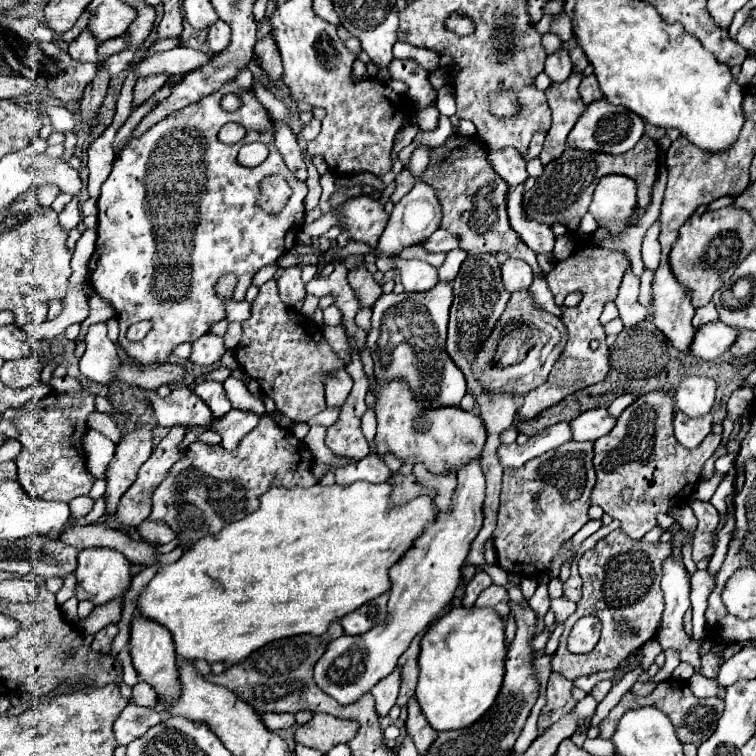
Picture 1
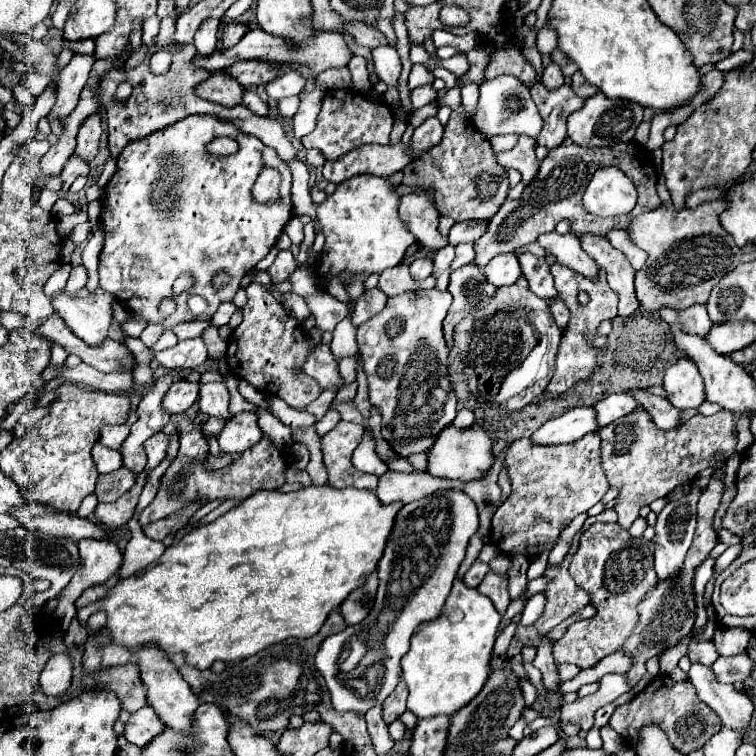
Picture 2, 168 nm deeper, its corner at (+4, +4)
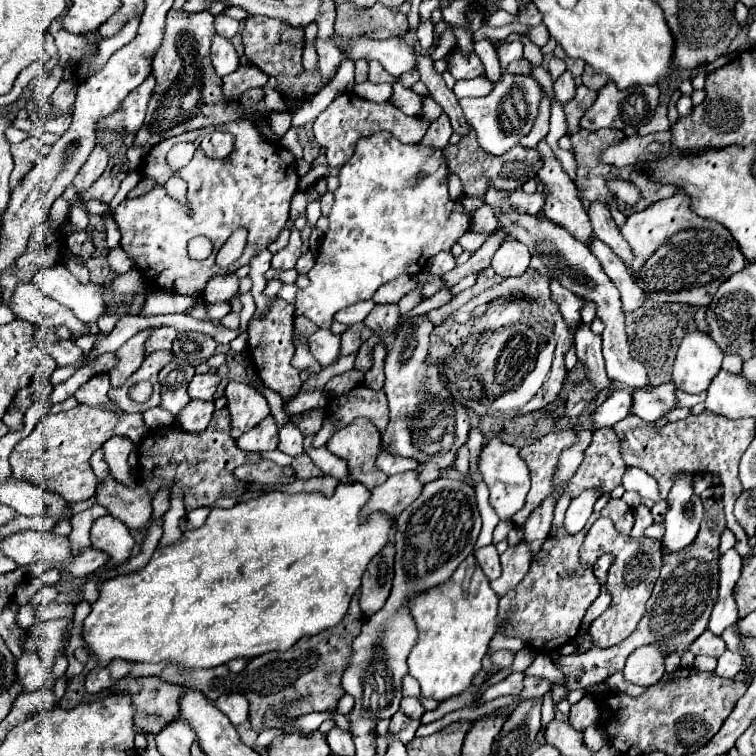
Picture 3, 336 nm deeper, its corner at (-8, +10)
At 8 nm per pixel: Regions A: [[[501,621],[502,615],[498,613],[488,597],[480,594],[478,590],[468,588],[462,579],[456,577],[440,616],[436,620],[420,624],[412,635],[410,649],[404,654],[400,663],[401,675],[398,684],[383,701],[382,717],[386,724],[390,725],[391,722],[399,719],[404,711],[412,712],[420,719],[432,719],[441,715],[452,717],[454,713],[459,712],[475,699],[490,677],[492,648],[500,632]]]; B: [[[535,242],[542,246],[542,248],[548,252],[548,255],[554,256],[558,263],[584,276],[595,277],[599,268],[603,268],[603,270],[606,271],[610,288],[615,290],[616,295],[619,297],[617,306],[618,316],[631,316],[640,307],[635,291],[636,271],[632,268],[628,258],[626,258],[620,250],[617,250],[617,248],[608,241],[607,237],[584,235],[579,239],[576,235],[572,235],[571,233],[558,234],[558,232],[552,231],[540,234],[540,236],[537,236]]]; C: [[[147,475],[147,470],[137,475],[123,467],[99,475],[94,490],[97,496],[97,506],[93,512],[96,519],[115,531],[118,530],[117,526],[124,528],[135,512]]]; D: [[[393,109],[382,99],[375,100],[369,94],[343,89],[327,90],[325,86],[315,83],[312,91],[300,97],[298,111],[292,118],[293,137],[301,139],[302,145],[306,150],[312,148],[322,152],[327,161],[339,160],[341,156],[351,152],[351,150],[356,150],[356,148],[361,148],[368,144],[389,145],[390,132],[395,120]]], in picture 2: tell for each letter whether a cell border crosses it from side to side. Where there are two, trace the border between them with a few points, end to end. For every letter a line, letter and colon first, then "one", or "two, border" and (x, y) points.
A: two, border (401, 675), (408, 691), (405, 702), (406, 710)
B: two, border (581, 239), (581, 247), (599, 267)
C: two, border (137, 475), (131, 487), (114, 501), (97, 503)
D: two, border (328, 90), (321, 98), (320, 109), (313, 129), (301, 139)

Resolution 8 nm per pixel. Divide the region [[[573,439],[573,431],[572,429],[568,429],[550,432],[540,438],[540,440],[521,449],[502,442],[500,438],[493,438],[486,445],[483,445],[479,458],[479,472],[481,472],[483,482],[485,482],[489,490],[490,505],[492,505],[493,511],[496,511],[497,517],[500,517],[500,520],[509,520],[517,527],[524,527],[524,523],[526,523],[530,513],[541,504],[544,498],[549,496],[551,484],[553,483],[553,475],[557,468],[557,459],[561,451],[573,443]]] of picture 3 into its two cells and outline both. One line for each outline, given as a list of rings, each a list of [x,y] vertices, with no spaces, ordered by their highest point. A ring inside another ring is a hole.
[[[572,429],[550,432],[540,440],[519,449],[519,458],[525,462],[531,478],[531,487],[522,509],[514,514],[512,521],[524,527],[530,513],[547,498],[551,491],[557,459],[561,451],[573,443]]]
[[[493,438],[488,441],[486,445],[483,445],[479,458],[479,472],[481,472],[483,482],[485,482],[488,487],[490,505],[492,505],[493,511],[496,511],[497,517],[500,517],[500,520],[502,521],[512,521],[514,514],[523,508],[526,496],[531,487],[529,470],[526,467],[525,462],[519,458],[519,449],[510,444],[506,444],[506,442],[502,442],[500,438]]]

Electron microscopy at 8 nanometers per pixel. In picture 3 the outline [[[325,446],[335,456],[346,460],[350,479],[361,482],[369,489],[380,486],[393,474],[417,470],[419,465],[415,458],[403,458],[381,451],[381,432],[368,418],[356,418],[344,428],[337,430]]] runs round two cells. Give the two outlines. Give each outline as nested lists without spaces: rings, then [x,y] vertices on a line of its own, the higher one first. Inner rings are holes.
[[[356,418],[337,430],[325,446],[335,456],[346,460],[349,478],[366,488],[380,486],[389,478],[376,466],[376,457],[381,454],[381,432],[368,418]]]
[[[381,451],[379,457],[376,457],[377,468],[389,477],[396,473],[417,470],[418,465],[415,458],[403,458],[386,451]]]

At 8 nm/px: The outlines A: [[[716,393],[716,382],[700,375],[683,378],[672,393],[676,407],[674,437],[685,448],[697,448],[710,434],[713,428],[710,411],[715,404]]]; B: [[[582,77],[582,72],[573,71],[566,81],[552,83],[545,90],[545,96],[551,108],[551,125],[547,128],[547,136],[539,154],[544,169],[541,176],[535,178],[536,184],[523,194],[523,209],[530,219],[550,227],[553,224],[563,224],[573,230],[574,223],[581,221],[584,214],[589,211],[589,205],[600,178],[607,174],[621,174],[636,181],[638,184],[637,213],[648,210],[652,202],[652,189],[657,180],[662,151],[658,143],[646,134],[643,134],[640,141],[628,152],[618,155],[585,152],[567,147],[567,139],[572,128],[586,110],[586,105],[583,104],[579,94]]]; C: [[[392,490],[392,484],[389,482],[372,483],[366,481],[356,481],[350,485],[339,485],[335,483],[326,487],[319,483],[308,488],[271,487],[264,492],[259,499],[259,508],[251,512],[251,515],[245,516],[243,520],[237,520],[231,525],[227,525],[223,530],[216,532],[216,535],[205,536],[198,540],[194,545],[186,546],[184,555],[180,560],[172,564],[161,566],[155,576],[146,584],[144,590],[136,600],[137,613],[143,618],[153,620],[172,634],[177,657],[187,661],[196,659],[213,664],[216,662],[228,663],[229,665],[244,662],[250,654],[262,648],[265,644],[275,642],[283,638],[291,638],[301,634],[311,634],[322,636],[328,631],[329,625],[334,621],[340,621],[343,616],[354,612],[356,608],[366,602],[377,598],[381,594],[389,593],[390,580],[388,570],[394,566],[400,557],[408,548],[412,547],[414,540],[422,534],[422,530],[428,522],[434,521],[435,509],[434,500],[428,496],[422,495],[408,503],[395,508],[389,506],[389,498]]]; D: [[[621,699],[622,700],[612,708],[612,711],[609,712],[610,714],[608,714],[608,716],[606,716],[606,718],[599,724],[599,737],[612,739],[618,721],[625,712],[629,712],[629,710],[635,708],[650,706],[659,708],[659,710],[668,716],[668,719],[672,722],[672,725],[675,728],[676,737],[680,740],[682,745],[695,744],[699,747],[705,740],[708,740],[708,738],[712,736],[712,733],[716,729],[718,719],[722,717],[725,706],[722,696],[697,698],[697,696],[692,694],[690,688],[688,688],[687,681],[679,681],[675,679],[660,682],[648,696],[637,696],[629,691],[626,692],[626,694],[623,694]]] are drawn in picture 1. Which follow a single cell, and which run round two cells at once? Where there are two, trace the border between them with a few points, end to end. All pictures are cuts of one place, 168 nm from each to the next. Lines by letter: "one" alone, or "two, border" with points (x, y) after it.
A: two, border (676, 408), (689, 417), (698, 417), (704, 413), (709, 413)
B: two, border (567, 147), (555, 159), (544, 165)
C: one
D: one

